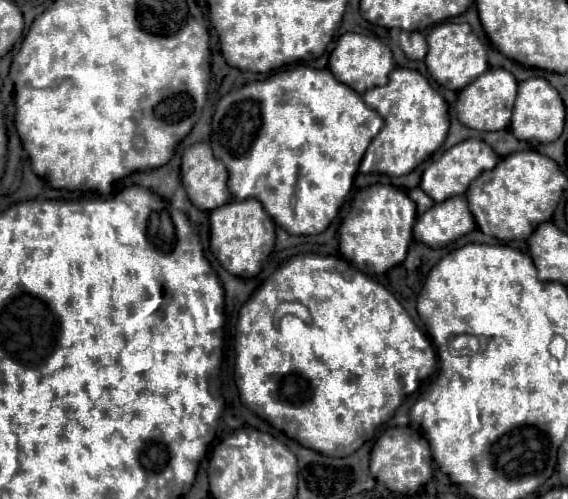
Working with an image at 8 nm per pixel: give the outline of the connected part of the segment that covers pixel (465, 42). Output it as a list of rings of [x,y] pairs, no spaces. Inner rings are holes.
[[[442,22],[436,24],[428,34],[428,54],[426,54],[426,66],[430,76],[448,90],[462,90],[474,76],[480,76],[488,68],[486,50],[480,42],[480,38],[474,34],[470,24],[454,24],[454,22]]]

